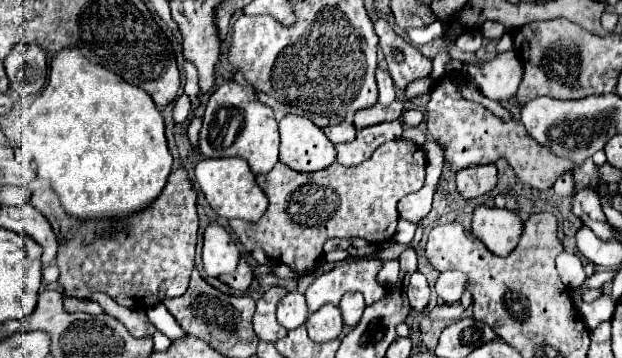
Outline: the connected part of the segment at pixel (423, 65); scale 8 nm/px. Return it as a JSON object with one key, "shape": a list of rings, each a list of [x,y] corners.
{"shape":[[[378,19],[374,23],[376,33],[380,37],[380,49],[386,55],[388,71],[398,85],[398,89],[406,89],[406,85],[414,79],[426,77],[432,71],[432,61],[424,57],[416,47],[398,37],[398,33],[390,27],[388,21]]]}

